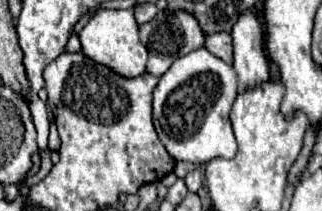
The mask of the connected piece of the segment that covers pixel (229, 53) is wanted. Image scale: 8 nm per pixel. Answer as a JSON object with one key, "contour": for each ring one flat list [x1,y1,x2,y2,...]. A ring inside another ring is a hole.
{"contour":[[217,32,215,36,207,36,205,48,211,54,219,56,223,62,233,64,233,44,231,44,231,36,227,32]]}

